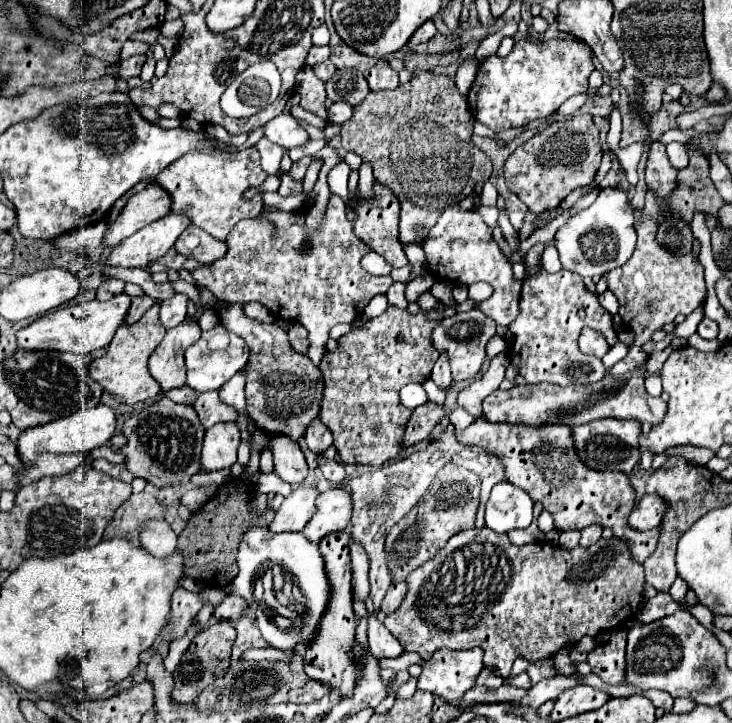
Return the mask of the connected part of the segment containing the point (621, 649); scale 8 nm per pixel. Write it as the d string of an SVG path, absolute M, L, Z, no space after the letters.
M612 631L608 643L596 647L586 657L592 673L608 685L626 683L626 631Z

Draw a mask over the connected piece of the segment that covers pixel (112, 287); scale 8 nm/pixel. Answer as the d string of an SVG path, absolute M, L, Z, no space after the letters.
M106 279L106 281L98 287L98 291L96 291L96 299L98 299L98 301L108 301L108 299L112 299L114 295L118 295L118 293L122 293L122 291L124 291L124 281Z

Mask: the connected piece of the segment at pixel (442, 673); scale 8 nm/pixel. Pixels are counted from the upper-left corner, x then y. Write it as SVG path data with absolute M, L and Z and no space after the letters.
M480 647L456 651L440 649L432 659L424 661L418 689L436 693L452 705L458 705L462 695L474 687L474 679L484 667L484 651Z

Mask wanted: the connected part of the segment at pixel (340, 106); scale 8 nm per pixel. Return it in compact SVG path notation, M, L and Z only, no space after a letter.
M338 101L338 103L332 103L328 107L328 115L330 115L330 121L336 123L336 125L342 125L344 121L348 121L354 113L354 107L344 103L344 101Z

